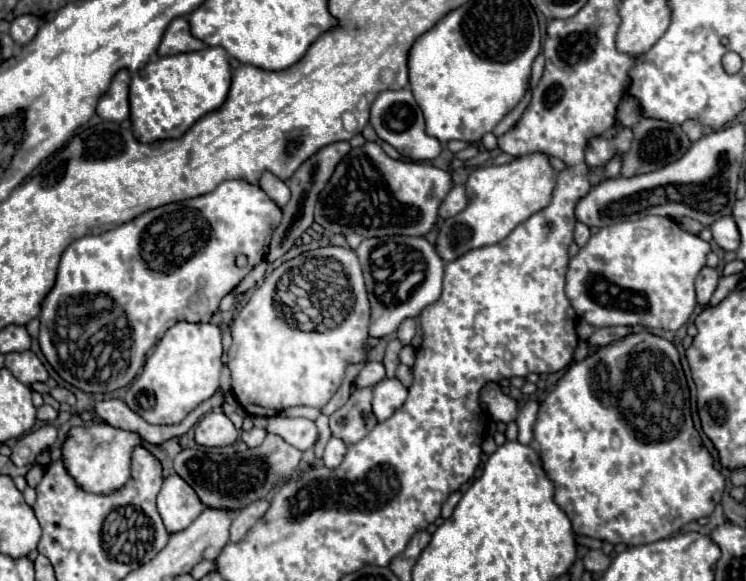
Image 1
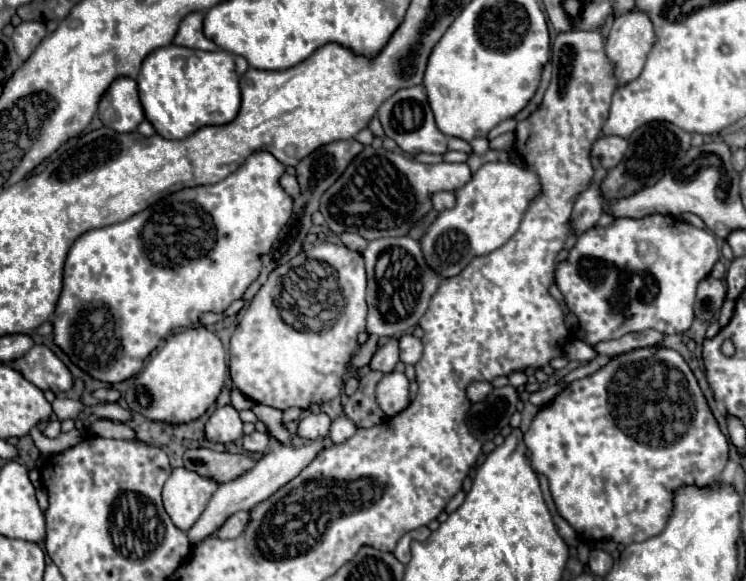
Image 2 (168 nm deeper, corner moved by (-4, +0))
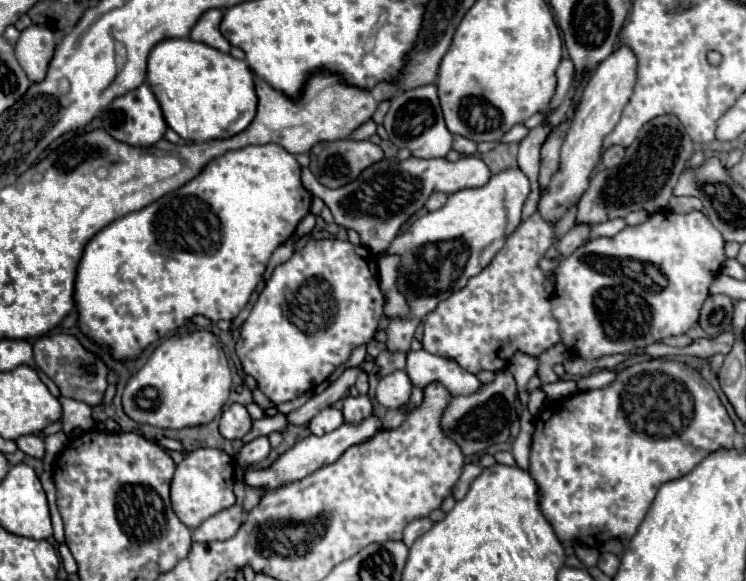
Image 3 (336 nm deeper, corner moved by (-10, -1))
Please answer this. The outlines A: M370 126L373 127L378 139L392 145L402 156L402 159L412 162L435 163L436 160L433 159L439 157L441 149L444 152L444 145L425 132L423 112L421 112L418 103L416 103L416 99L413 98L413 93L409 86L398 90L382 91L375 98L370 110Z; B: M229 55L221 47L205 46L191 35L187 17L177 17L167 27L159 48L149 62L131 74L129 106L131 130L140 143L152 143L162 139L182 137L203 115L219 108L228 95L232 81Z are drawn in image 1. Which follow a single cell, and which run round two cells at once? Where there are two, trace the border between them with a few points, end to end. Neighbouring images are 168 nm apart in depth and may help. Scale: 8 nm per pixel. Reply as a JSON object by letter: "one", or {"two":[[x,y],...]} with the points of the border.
{"A":"one","B":{"two":[[206,46],[198,50],[180,52],[168,56],[156,55]]}}

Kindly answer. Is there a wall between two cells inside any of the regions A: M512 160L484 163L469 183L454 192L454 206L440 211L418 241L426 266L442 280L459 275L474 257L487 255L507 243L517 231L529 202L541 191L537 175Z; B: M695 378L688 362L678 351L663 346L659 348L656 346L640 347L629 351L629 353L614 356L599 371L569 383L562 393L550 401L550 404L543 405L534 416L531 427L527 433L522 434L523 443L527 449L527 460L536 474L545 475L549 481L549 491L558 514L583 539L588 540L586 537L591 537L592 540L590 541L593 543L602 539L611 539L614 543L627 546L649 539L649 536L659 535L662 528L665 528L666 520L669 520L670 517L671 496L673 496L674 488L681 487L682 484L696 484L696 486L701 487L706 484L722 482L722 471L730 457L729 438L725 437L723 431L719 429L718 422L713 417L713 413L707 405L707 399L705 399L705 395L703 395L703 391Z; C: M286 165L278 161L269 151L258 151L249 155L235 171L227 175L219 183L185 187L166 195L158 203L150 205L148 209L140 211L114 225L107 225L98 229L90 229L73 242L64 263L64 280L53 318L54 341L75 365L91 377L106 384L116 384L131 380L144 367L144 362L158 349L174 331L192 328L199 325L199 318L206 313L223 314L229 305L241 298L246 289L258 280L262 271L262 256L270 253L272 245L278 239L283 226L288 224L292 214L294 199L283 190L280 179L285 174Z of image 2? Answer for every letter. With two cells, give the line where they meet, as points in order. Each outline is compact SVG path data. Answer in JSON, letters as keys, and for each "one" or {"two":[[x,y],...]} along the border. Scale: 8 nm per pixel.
{"A":"one","B":"one","C":"one"}

